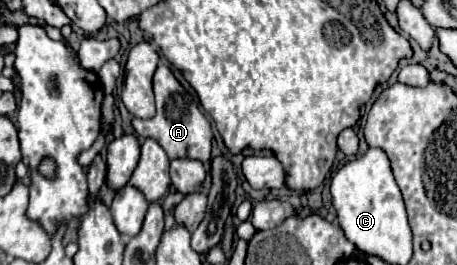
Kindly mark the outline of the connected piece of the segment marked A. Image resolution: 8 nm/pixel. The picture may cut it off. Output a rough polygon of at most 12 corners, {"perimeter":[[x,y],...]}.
{"perimeter":[[166,64],[154,74],[156,116],[134,118],[170,160],[206,164],[212,126]]}

